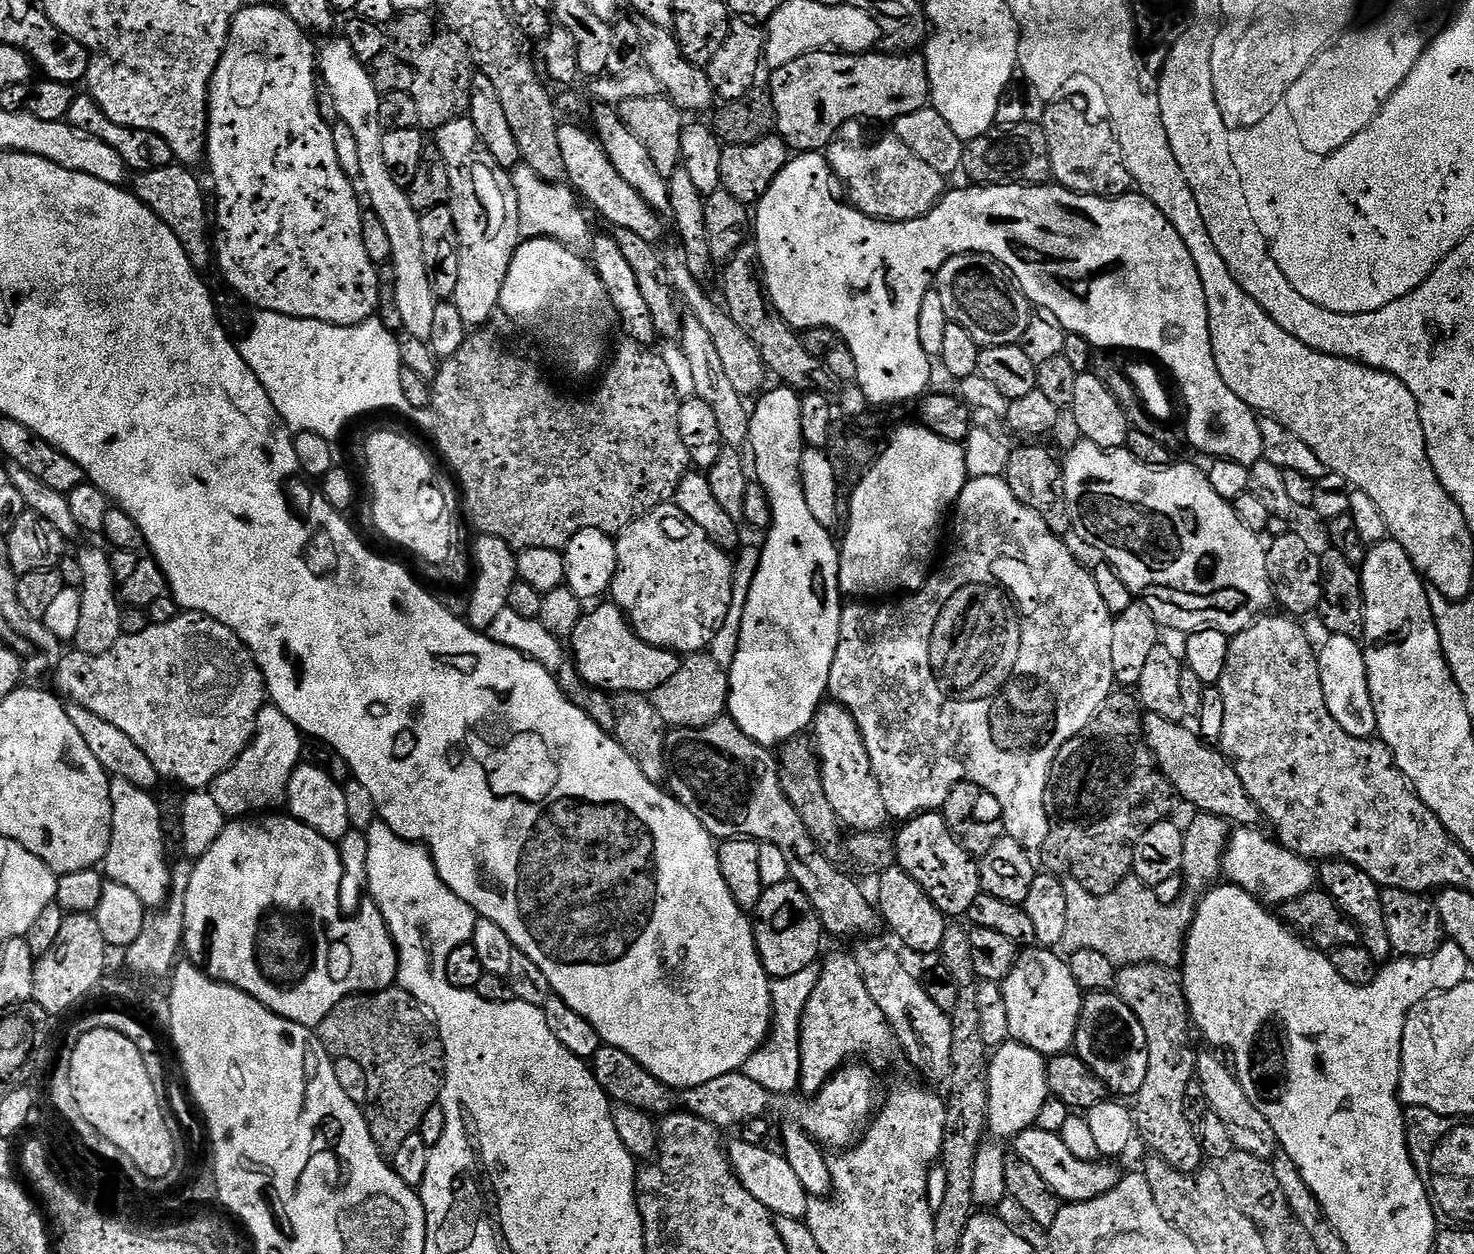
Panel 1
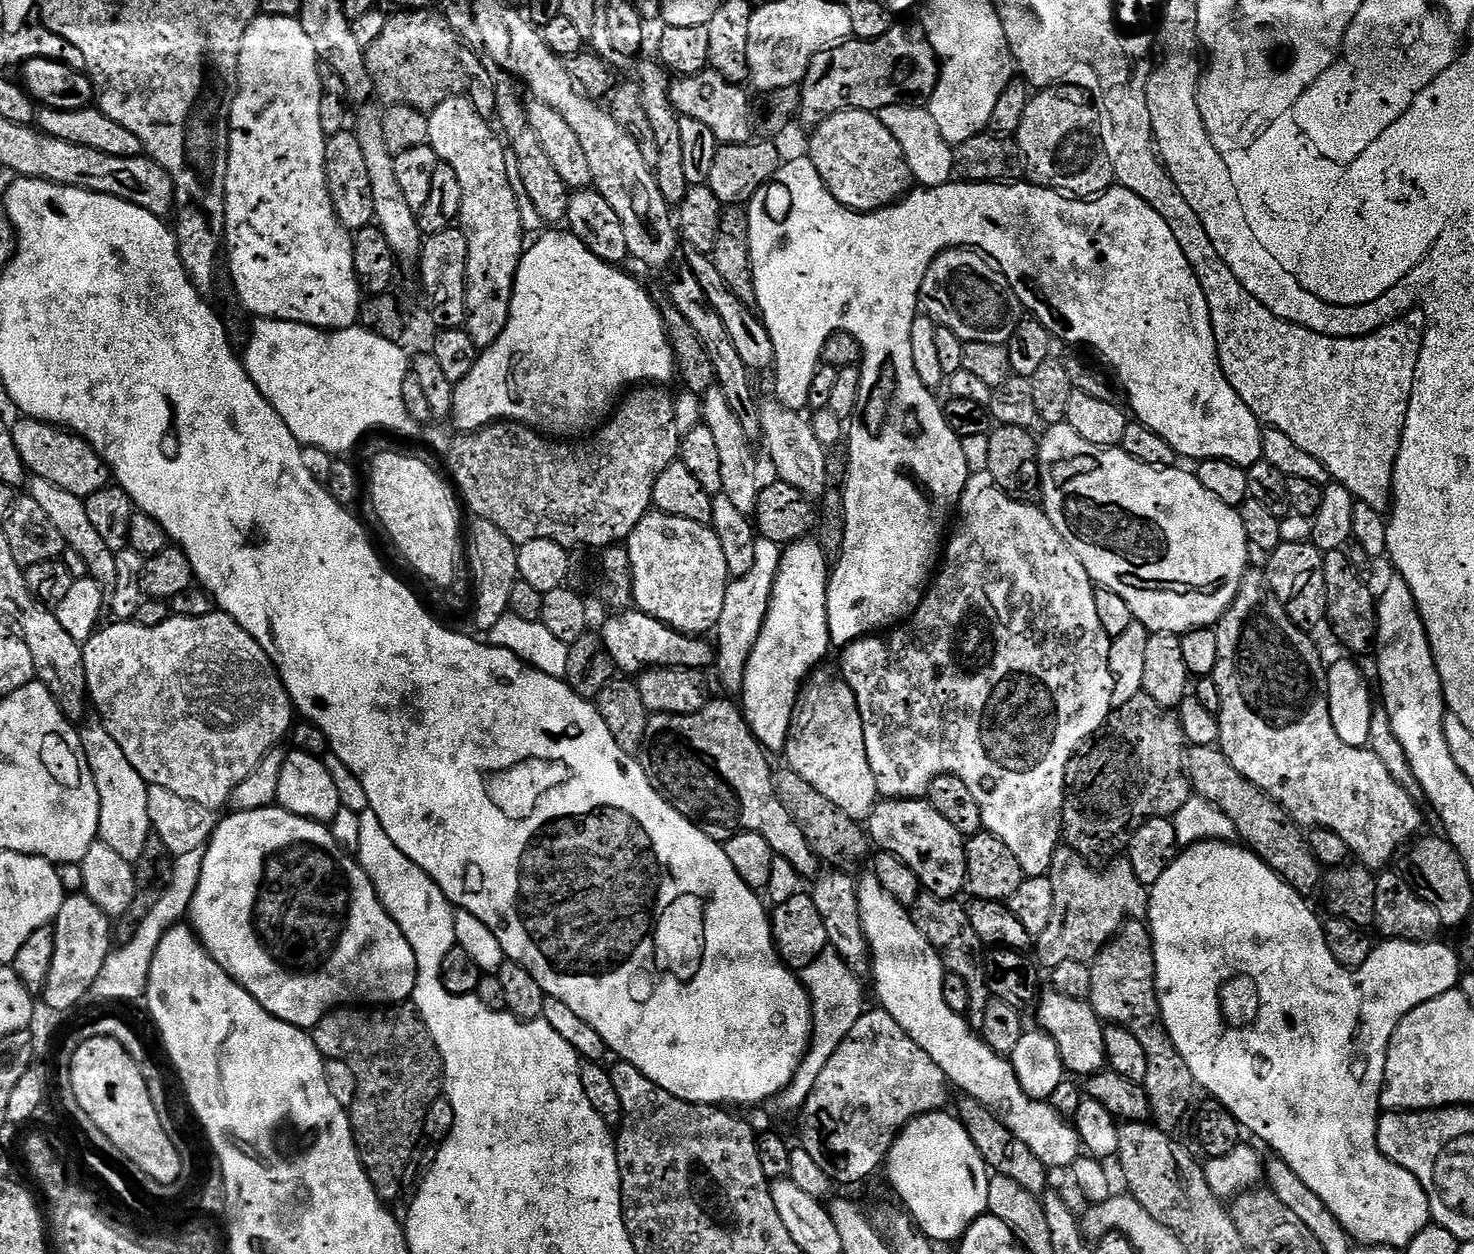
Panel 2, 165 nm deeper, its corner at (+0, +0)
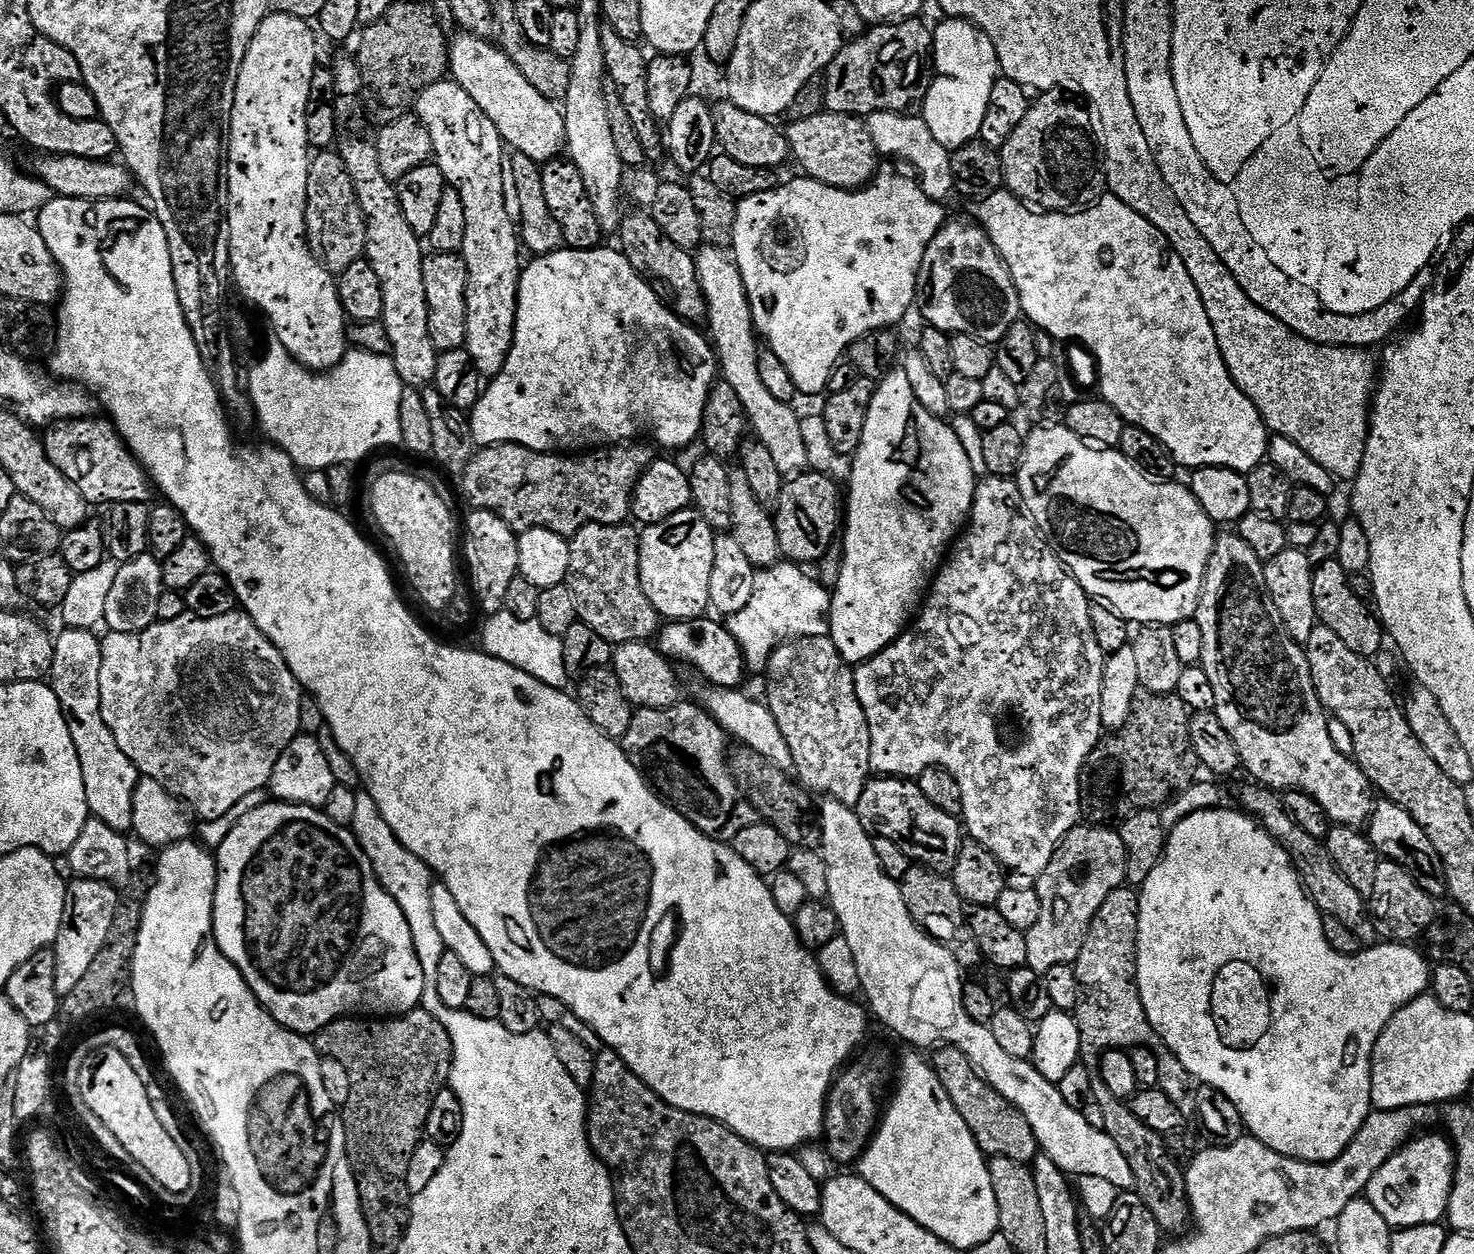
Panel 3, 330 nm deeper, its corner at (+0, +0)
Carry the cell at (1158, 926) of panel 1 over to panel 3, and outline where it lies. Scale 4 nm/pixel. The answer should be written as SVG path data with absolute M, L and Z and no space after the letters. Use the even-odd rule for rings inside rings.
M1077 826L1069 832L1064 843L1060 845L1056 857L1050 862L1050 866L1046 866L1046 870L1034 884L1036 894L1041 900L1041 914L1038 916L1038 922L1035 922L1033 928L1026 932L1028 937L1026 950L1028 951L1027 967L1039 974L1043 974L1046 970L1054 970L1054 966L1076 963L1093 918L1111 892L1121 887L1126 880L1124 871L1126 846L1122 842L1119 831L1112 826L1084 827Z

